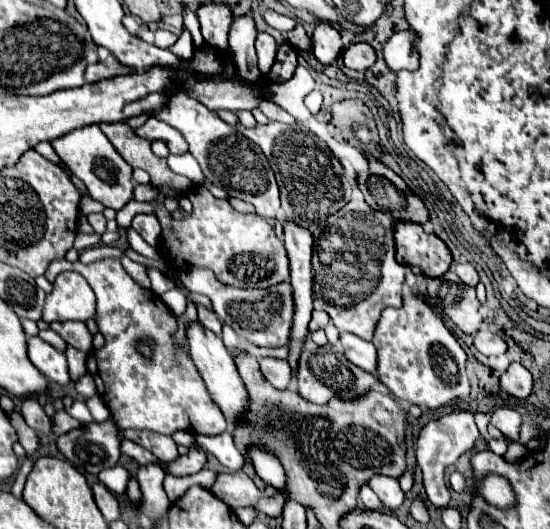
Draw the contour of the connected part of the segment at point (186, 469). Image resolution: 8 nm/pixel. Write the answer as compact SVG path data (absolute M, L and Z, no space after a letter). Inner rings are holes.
M191 445L187 455L179 457L179 459L173 461L173 463L161 463L161 465L165 467L167 473L181 477L181 475L193 475L193 473L201 471L201 469L205 467L205 463L207 463L205 451L203 451L199 445Z

